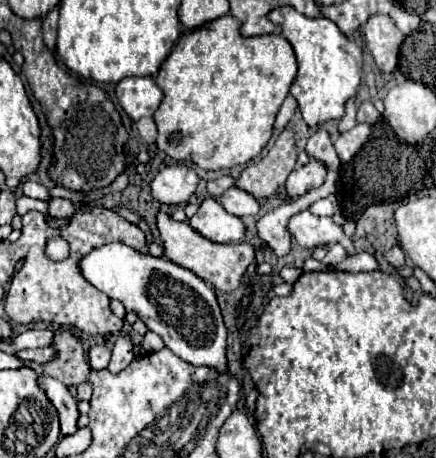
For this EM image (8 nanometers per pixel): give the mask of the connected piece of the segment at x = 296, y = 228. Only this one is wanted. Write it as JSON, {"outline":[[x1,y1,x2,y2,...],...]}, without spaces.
{"outline":[[304,210,292,216,288,224,290,234,302,248,318,248,318,246,332,246,342,244,348,252,354,249,353,241,346,238,342,226,338,226,332,218,314,216,310,210]]}

